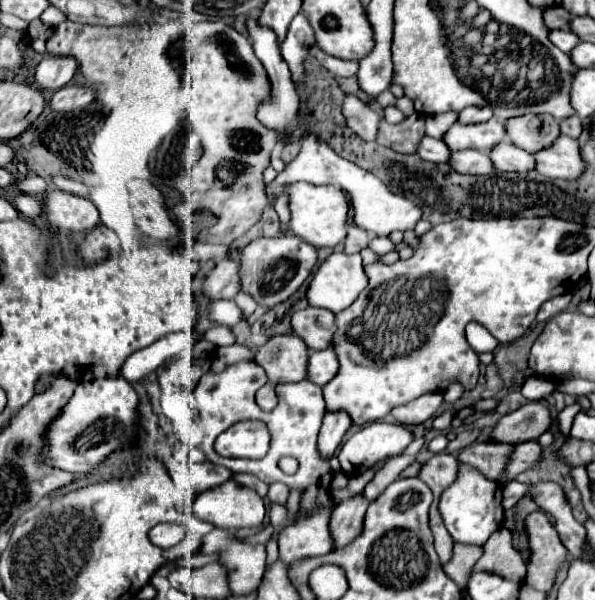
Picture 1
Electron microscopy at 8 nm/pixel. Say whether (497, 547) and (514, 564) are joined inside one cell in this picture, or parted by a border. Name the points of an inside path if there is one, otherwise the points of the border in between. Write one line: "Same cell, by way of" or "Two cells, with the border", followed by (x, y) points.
Same cell, by way of (504, 558)

